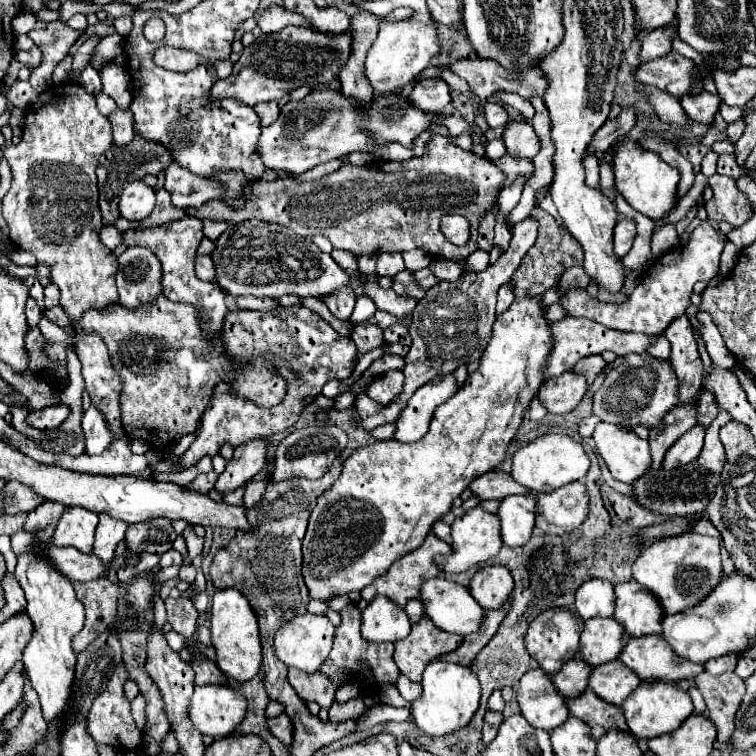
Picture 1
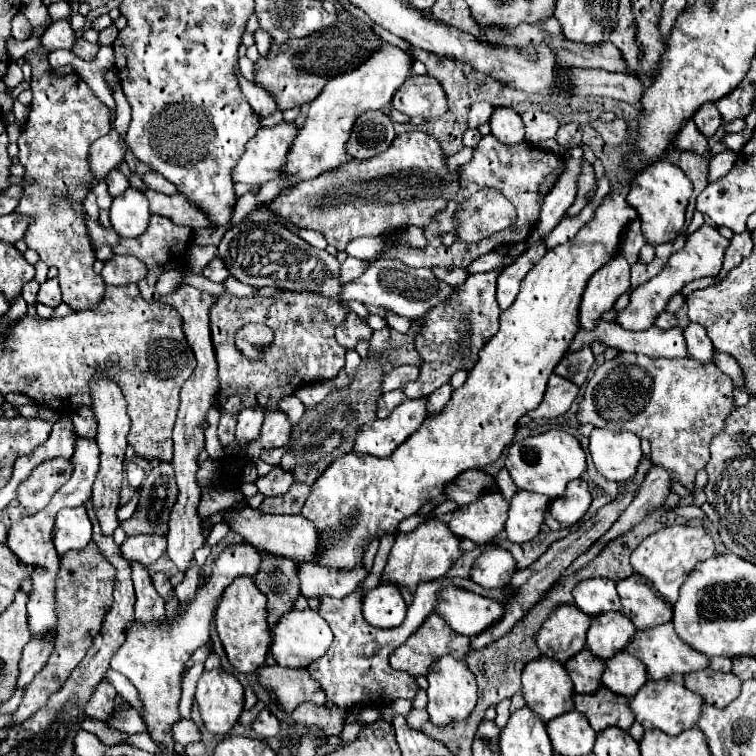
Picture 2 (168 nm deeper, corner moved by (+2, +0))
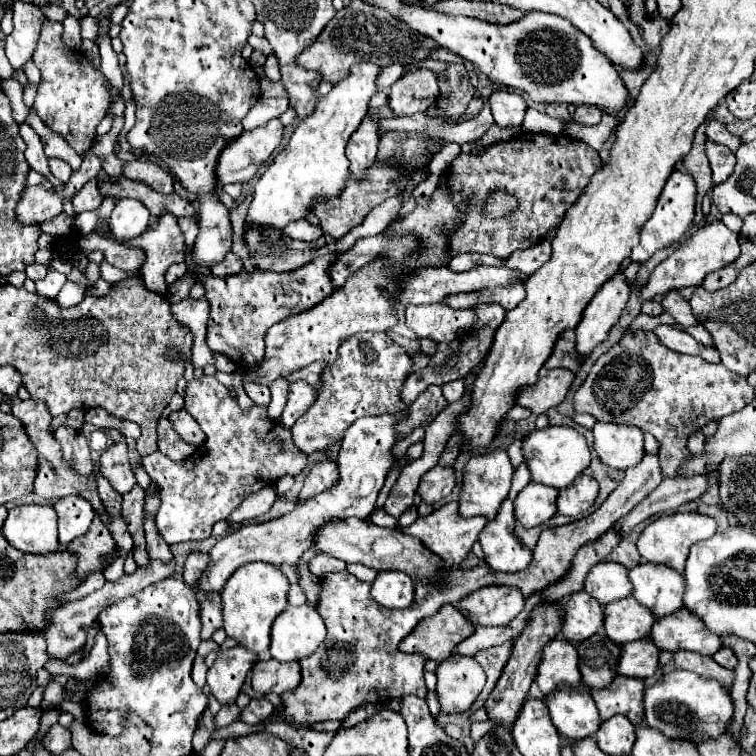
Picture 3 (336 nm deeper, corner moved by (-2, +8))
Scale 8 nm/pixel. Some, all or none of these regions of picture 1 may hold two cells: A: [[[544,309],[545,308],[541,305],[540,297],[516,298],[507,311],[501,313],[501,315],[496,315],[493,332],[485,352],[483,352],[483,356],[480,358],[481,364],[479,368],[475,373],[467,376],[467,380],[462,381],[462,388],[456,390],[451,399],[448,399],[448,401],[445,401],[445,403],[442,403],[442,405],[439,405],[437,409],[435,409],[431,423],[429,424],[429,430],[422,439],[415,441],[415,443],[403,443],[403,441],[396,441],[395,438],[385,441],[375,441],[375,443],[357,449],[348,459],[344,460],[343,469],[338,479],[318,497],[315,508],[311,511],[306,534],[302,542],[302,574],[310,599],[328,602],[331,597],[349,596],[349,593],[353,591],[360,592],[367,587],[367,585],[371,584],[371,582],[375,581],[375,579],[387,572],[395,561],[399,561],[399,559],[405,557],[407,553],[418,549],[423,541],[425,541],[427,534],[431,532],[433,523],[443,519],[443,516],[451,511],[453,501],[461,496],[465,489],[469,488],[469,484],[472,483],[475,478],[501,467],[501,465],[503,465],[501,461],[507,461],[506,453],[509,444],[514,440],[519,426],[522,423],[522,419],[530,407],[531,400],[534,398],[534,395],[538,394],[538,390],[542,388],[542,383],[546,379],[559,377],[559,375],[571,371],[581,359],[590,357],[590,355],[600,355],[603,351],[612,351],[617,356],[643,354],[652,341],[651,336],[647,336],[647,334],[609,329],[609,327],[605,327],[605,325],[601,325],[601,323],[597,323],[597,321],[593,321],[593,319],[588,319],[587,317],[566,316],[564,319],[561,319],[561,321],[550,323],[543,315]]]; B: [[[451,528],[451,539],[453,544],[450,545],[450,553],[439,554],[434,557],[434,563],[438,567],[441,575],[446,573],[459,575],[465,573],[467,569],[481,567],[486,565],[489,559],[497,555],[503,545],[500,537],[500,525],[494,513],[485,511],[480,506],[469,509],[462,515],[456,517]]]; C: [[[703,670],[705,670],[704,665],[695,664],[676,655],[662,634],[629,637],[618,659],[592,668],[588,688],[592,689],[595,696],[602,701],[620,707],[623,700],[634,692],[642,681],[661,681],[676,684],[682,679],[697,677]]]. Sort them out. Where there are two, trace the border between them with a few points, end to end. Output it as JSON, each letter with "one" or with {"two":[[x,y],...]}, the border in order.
{"A":{"two":[[550,323],[550,350],[540,370],[546,378]]},"B":"one","C":{"two":[[618,660],[630,668],[641,681]]}}

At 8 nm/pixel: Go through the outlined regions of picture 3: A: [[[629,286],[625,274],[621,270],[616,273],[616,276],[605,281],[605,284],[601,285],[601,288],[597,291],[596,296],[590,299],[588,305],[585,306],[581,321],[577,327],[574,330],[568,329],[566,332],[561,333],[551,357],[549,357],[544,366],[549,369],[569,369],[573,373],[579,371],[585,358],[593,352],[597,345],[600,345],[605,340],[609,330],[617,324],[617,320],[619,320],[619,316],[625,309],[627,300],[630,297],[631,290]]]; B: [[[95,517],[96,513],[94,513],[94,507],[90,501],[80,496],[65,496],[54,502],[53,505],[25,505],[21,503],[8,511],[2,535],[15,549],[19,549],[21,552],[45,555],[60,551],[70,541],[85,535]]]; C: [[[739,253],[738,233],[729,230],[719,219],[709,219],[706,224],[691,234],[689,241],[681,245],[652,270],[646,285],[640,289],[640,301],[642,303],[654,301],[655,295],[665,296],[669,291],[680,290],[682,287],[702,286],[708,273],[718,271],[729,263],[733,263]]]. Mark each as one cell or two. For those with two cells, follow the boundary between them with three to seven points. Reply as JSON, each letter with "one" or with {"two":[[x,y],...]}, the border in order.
{"A":{"two":[[574,329],[576,350],[584,359]]},"B":{"two":[[52,505],[57,516],[58,542],[62,547]]},"C":"one"}

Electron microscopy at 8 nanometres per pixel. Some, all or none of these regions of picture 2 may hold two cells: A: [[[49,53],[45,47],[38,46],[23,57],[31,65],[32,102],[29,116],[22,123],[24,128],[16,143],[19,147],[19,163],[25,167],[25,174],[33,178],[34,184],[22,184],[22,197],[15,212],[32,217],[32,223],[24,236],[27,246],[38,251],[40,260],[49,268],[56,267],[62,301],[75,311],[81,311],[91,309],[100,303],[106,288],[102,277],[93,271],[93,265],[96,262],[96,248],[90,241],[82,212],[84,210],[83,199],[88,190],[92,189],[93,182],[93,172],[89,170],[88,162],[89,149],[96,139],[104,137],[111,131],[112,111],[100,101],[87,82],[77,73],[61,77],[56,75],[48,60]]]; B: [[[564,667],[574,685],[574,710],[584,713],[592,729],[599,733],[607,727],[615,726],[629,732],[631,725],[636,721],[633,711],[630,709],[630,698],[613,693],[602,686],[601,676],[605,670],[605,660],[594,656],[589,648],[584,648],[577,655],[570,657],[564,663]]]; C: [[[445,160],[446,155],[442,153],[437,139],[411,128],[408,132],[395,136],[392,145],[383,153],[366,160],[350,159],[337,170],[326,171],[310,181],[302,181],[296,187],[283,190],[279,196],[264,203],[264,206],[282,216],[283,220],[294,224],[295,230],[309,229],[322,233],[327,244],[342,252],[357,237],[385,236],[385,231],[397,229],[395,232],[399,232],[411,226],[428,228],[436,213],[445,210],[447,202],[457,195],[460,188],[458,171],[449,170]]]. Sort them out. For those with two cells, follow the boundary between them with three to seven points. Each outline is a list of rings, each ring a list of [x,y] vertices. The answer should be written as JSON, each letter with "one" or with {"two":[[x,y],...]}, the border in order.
{"A":"one","B":{"two":[[602,686],[592,693],[574,694]]},"C":"one"}

